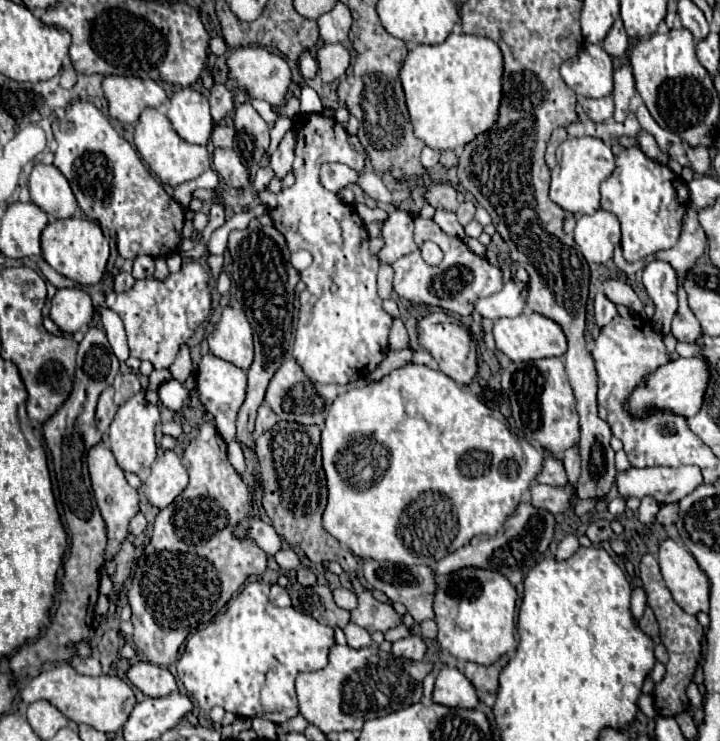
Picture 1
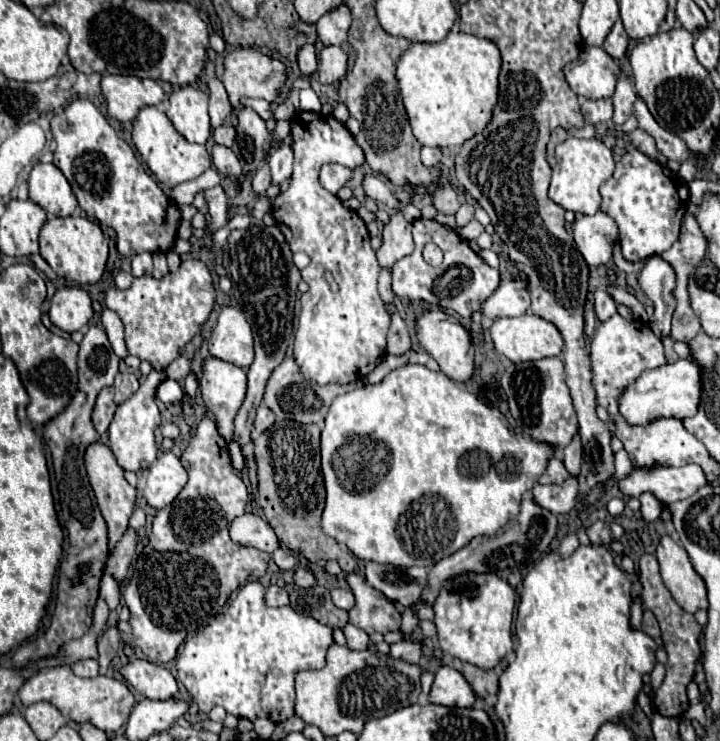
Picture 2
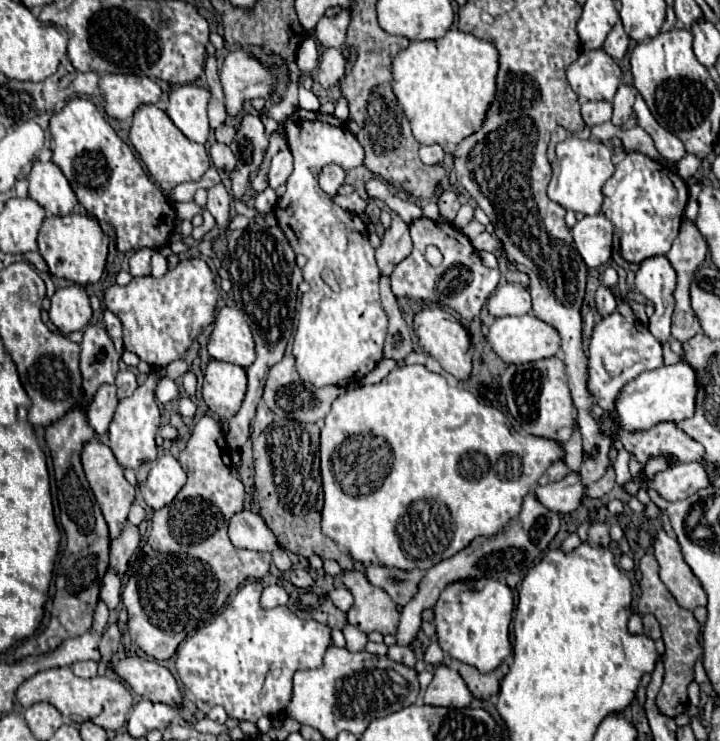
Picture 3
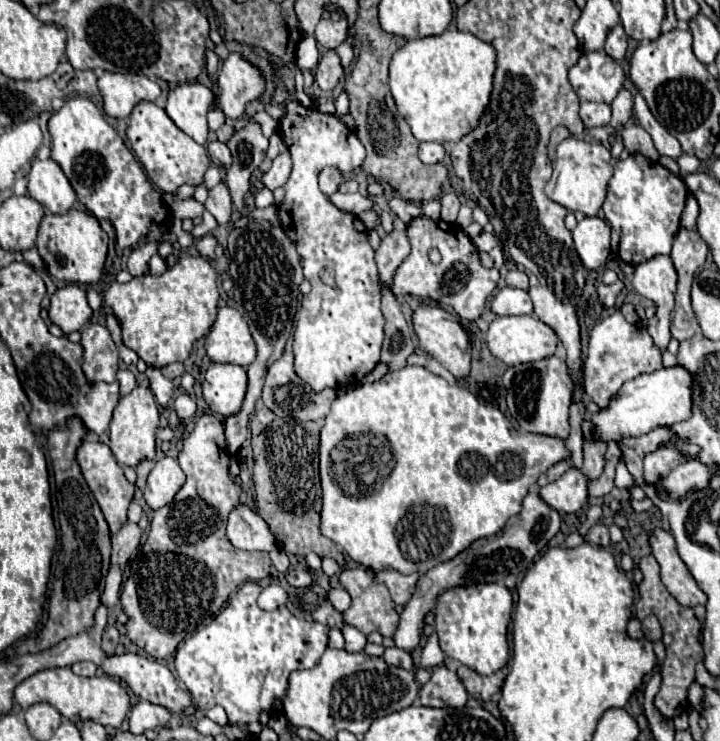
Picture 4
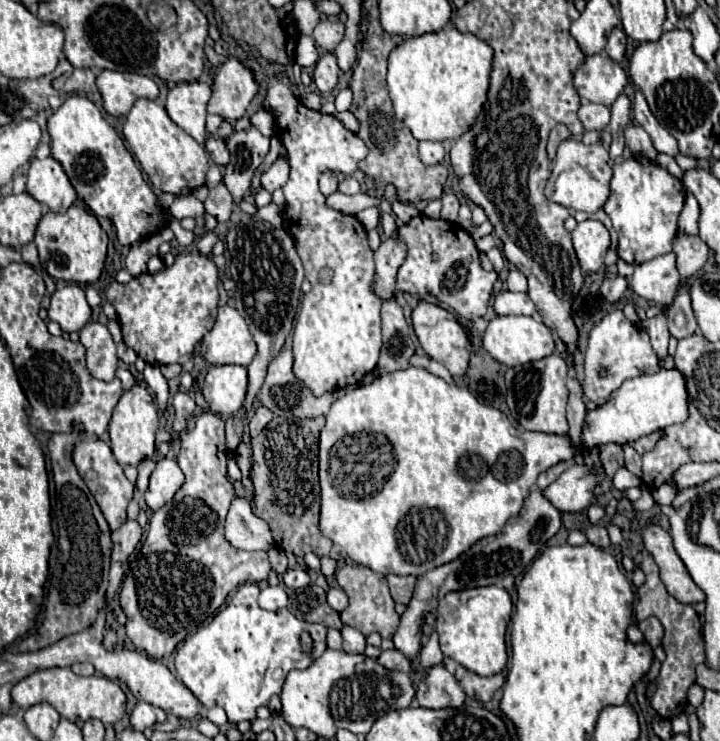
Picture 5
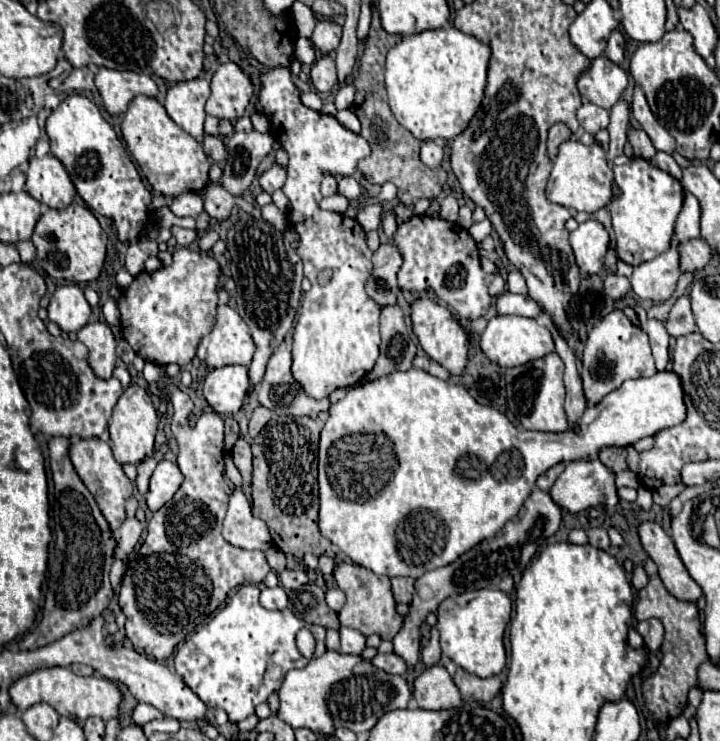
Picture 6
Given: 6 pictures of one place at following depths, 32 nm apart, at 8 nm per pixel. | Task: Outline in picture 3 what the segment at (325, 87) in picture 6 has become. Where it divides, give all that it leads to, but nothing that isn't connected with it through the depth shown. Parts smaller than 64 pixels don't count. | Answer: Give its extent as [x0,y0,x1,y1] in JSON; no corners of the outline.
[316,48,346,88]

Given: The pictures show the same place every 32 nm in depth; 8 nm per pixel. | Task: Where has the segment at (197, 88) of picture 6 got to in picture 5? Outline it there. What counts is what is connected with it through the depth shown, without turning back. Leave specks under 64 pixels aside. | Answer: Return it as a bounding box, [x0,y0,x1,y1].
[166,82,212,144]

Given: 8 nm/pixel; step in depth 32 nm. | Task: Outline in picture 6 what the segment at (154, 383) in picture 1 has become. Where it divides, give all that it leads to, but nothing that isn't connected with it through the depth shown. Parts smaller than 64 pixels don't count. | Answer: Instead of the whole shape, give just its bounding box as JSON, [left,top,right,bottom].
[110,384,158,464]

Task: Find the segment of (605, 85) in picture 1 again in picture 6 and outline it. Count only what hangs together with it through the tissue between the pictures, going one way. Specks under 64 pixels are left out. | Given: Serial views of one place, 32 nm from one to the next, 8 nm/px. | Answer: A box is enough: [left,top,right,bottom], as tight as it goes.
[578,54,628,110]

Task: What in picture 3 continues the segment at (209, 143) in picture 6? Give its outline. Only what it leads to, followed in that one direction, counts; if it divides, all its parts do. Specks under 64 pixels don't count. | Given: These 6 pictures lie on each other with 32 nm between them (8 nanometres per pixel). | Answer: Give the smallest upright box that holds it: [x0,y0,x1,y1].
[210,142,238,174]

